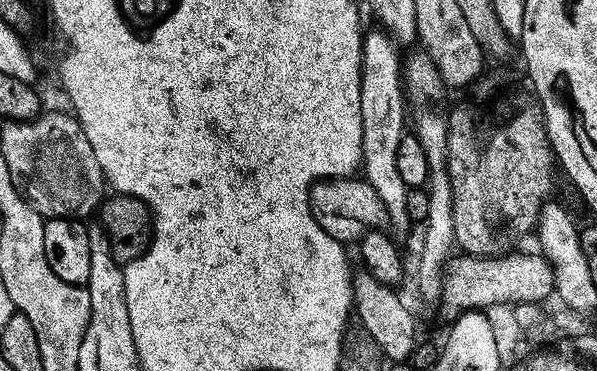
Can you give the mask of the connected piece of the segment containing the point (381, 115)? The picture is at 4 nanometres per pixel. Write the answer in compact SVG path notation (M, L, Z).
M381 28L367 32L362 38L362 82L360 83L360 117L362 119L362 159L364 180L380 195L389 224L398 229L411 228L406 214L406 190L400 170L396 168L396 151L406 129L406 97L404 92L403 58L398 58L399 46Z

